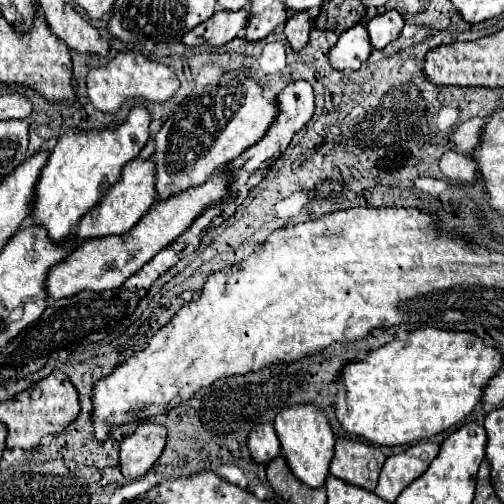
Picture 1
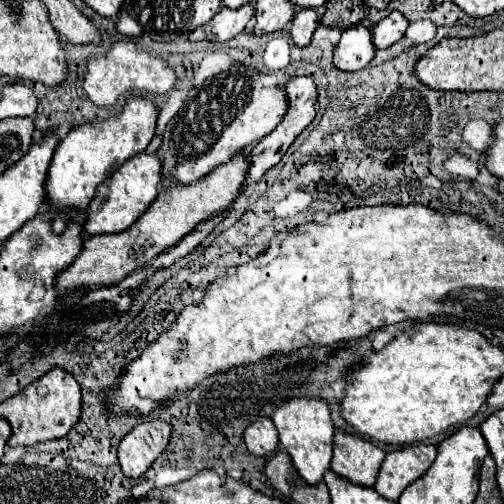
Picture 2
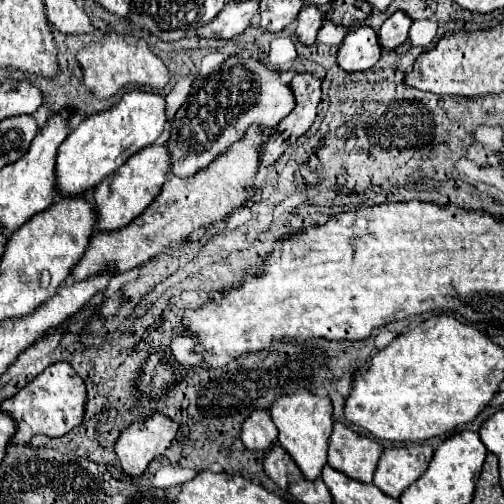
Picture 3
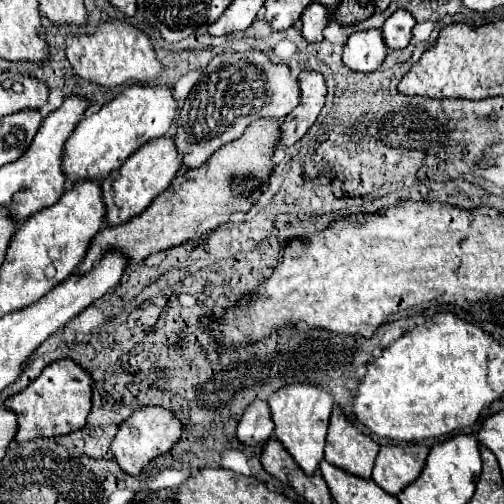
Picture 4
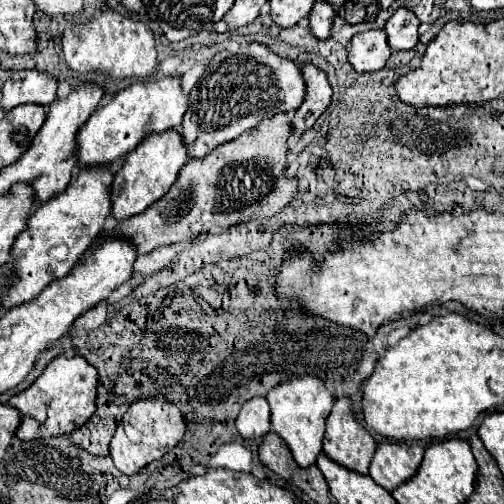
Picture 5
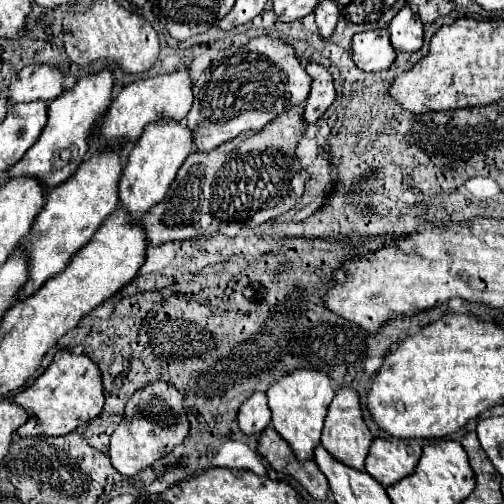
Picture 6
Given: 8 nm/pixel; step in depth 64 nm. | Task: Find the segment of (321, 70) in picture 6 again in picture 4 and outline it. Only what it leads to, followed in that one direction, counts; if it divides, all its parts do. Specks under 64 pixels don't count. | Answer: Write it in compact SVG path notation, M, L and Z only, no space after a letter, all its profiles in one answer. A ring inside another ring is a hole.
M302 70L298 76L300 82L300 104L298 108L294 108L282 122L282 136L280 136L280 144L278 146L286 146L286 144L294 144L296 140L300 140L310 126L316 122L324 102L326 102L326 82L324 76L316 70Z

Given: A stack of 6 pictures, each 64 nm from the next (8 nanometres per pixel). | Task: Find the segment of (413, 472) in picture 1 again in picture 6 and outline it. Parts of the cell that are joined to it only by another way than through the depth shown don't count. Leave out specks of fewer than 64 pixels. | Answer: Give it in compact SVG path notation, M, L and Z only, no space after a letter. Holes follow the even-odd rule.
M374 438L366 456L366 472L384 488L406 478L418 464L422 448L418 442Z

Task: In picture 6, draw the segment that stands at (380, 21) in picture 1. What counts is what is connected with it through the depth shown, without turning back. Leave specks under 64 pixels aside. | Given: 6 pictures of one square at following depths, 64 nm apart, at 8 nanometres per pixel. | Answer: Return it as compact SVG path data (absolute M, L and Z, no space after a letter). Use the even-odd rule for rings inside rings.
M404 6L390 22L390 40L396 50L416 52L424 44L424 28L420 16L408 6Z

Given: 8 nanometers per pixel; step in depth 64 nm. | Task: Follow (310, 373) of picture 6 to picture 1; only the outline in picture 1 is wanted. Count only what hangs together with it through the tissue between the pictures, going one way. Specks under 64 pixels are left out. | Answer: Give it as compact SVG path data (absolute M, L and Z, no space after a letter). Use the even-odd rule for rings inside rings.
M296 404L292 408L284 408L284 412L276 416L274 428L282 444L282 454L288 460L288 466L292 468L294 476L312 488L320 488L328 476L328 466L334 456L336 440L326 414L314 404Z

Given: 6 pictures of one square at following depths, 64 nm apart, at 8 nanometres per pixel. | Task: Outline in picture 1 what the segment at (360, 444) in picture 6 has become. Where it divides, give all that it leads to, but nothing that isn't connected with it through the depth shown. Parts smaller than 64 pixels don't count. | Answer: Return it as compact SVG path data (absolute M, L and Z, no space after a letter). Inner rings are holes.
M336 438L336 454L330 464L330 474L346 484L374 490L386 456L370 442Z

